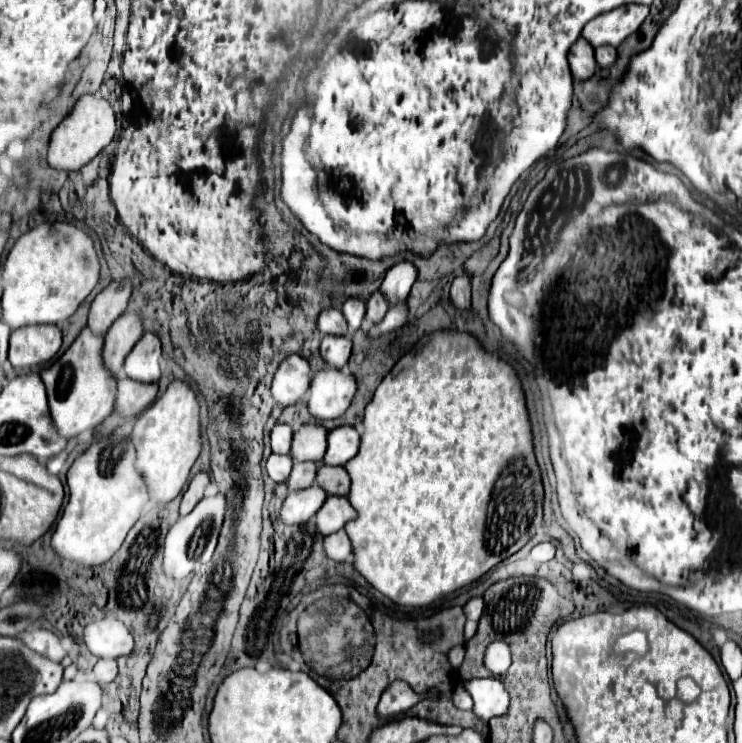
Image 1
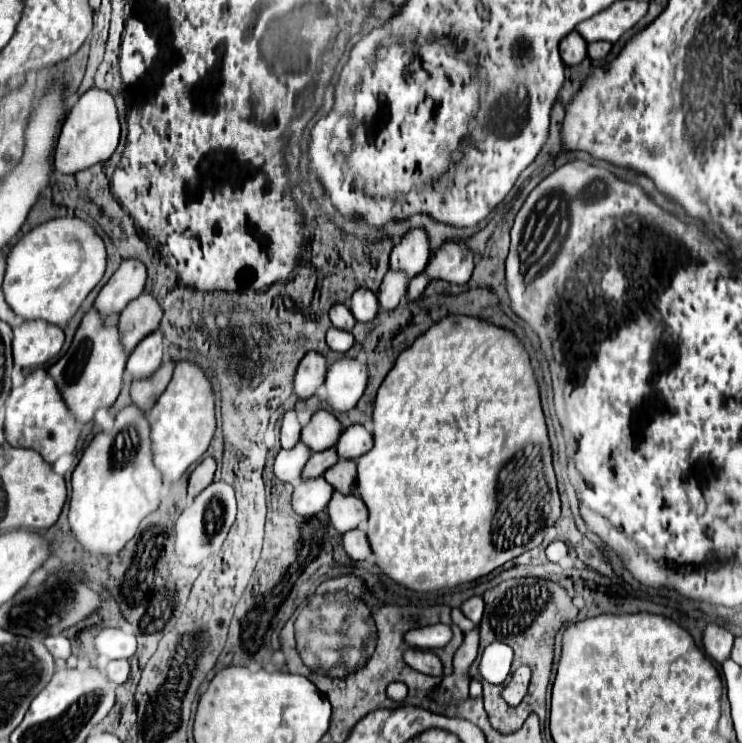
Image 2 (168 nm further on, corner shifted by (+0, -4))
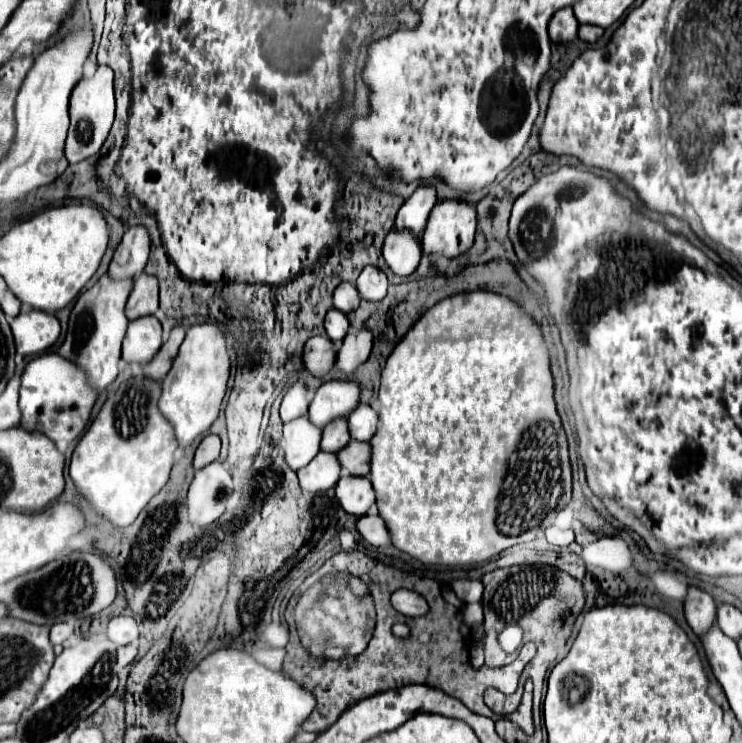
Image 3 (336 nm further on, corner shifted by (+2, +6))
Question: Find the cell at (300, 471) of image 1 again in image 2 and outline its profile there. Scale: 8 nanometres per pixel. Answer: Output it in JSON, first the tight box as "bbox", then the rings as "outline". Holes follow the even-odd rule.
{"bbox":[302,446,338,478],"outline":[[[336,446],[330,450],[322,450],[318,454],[312,454],[312,458],[308,460],[302,478],[314,478],[314,476],[322,476],[330,466],[334,466],[338,462],[338,454],[336,454]]]}

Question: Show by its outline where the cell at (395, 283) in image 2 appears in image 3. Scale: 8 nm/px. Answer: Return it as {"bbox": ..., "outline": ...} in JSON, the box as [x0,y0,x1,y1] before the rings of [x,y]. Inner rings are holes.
{"bbox":[382,232,420,276],"outline":[[[390,232],[384,240],[382,248],[384,260],[388,268],[400,276],[410,276],[420,262],[420,240],[412,240],[412,236],[404,236],[404,232]]]}

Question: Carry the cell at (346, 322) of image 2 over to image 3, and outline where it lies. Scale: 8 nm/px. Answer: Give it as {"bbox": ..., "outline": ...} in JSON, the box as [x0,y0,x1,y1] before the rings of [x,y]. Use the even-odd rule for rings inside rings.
{"bbox":[332,282,360,314],"outline":[[[342,282],[342,284],[334,290],[332,302],[334,302],[334,308],[336,308],[336,310],[348,314],[348,312],[352,312],[352,310],[358,308],[358,304],[360,304],[360,296],[358,296],[354,284]]]}

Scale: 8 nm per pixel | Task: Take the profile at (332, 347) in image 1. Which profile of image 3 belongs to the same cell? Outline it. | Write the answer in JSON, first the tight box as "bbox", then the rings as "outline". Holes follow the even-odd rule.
{"bbox":[324,308,350,342],"outline":[[[334,308],[326,314],[326,320],[324,320],[324,328],[330,336],[330,340],[338,342],[338,340],[344,340],[344,336],[348,334],[348,328],[350,328],[350,322],[346,318],[346,314],[342,312],[336,312]]]}

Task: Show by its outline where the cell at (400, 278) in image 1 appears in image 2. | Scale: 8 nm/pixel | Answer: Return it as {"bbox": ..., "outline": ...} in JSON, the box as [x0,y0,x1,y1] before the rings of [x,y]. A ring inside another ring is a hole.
{"bbox":[390,228,430,278],"outline":[[[424,228],[408,230],[390,252],[390,268],[402,270],[408,278],[414,278],[424,270],[430,258],[430,240]]]}

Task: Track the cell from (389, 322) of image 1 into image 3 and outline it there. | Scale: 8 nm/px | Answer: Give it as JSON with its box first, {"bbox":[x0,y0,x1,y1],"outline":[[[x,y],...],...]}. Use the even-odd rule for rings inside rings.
{"bbox":[422,202,476,258],"outline":[[[462,202],[436,204],[422,236],[422,252],[444,258],[458,258],[474,244],[476,208]]]}

